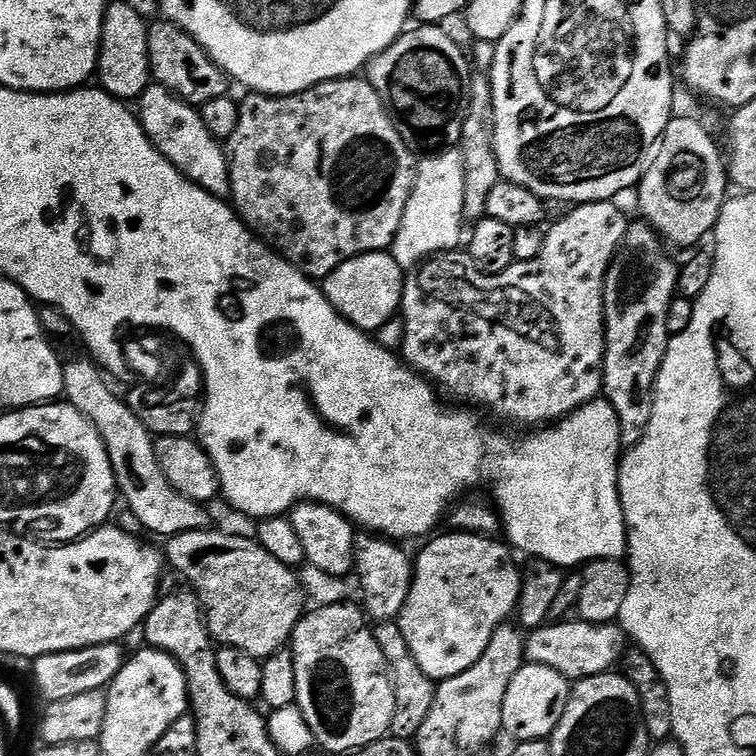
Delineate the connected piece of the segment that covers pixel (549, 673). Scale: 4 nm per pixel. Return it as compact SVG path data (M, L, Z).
M526 662L518 674L514 674L506 690L506 698L502 702L501 729L505 733L509 732L516 742L548 740L566 710L569 691L570 681L558 674L558 670Z

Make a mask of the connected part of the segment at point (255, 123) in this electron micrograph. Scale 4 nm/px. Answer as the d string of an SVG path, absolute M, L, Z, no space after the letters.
M344 76L341 80L327 80L305 92L293 96L261 96L259 94L245 95L245 100L239 101L240 113L238 126L234 134L226 142L228 154L228 169L232 183L231 203L236 209L236 215L268 245L274 252L280 253L285 260L302 273L317 282L323 281L342 262L367 252L387 252L391 249L394 238L402 226L402 218L406 214L406 202L412 193L416 181L418 167L417 153L409 148L407 142L398 134L397 123L392 118L392 113L382 102L378 90L366 78Z

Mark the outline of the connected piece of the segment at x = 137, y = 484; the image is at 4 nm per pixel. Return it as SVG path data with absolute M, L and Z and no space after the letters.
M91 358L76 359L69 359L64 364L63 395L66 397L67 403L75 406L95 426L96 433L102 438L102 442L106 446L106 454L110 458L110 466L114 470L119 495L122 497L123 503L124 500L128 503L133 518L146 531L153 532L154 535L161 536L161 538L186 534L190 530L202 530L209 527L210 519L207 507L178 494L178 490L174 490L174 486L170 486L166 474L162 474L162 466L156 457L156 440L152 433L146 430L146 426L142 426L142 422L138 422L138 414L134 414L134 410L130 410L127 399L120 397L119 400L112 393L111 386L104 381L106 379L105 373L95 360Z

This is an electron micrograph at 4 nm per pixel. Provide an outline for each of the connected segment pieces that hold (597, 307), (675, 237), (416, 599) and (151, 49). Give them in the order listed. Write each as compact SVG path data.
M599 200L593 204L575 205L556 225L552 232L556 236L564 236L564 244L540 245L538 254L529 260L517 260L506 270L501 272L481 272L474 261L468 257L467 251L453 250L439 252L430 256L415 270L407 273L404 281L404 303L402 317L404 316L404 352L402 359L409 368L427 378L441 393L449 392L453 401L463 402L472 406L476 403L477 409L489 408L496 416L509 420L512 424L532 424L528 426L548 426L559 422L578 410L584 404L597 399L604 387L604 283L608 267L620 249L622 238L626 234L630 220L620 213L619 203Z
M674 116L660 137L655 154L638 185L640 208L644 211L643 219L651 224L669 245L695 247L694 244L698 243L702 236L707 233L709 235L715 229L721 208L728 198L726 186L728 187L728 168L709 132L696 120Z
M448 530L445 536L440 535L433 535L421 550L420 557L415 557L410 594L398 617L406 646L410 646L410 654L414 654L414 662L418 662L434 682L454 678L470 670L474 662L482 658L486 646L490 646L490 638L501 631L500 623L517 611L522 579L521 569L516 569L512 561L513 549L503 539L459 530Z
M152 24L148 30L148 53L152 80L169 92L199 106L208 100L229 95L230 77L208 56L208 51L194 37L188 36L176 24Z

